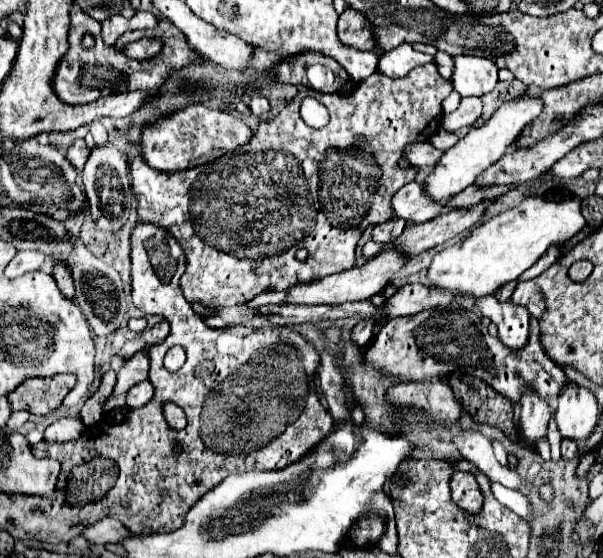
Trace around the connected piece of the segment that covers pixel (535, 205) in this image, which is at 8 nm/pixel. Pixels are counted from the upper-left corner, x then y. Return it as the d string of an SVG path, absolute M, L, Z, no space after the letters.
M529 196L513 210L501 212L477 226L461 242L435 254L429 266L429 280L433 286L451 288L463 296L489 296L501 284L517 280L527 268L531 268L549 246L561 248L571 240L583 226L585 218L581 214L581 198L571 196L565 200L547 200L543 196Z

